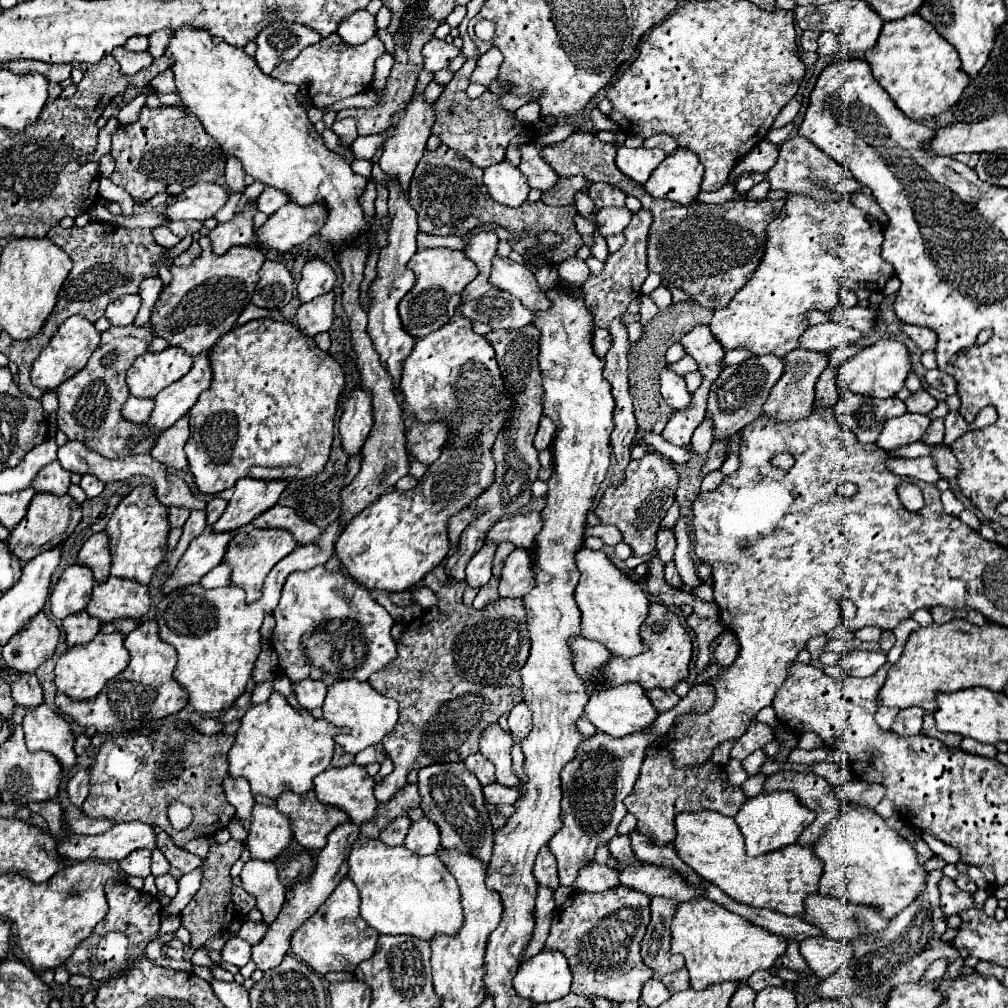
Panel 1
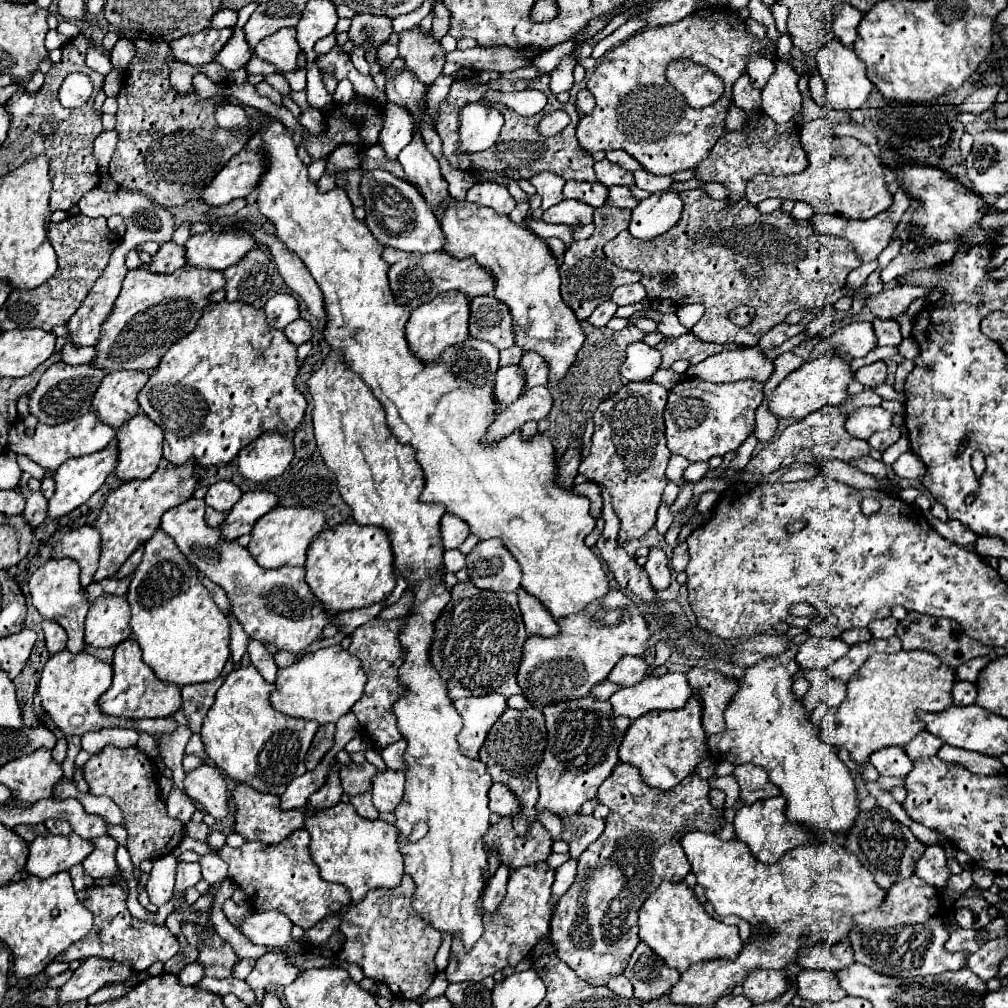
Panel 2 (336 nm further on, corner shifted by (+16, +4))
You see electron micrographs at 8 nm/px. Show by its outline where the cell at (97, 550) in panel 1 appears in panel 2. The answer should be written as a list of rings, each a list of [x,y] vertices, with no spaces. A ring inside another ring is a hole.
[[[94,526],[70,530],[54,546],[52,558],[72,558],[80,566],[80,580],[84,586],[92,582],[100,556],[100,532]]]

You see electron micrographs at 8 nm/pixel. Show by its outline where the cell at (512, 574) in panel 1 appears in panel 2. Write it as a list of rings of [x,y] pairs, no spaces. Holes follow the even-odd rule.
[[[500,538],[480,540],[466,556],[466,570],[478,588],[492,592],[516,592],[522,578],[520,566]]]

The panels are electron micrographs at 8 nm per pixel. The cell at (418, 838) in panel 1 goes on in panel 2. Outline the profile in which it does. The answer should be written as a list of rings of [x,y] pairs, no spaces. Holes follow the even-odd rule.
[[[384,770],[372,778],[372,802],[378,812],[394,812],[404,796],[404,772]]]

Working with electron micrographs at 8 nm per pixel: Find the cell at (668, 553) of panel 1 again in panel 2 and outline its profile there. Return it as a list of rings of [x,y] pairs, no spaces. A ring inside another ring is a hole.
[[[652,548],[648,562],[644,564],[644,570],[648,572],[652,586],[656,590],[666,590],[670,586],[670,568],[668,568],[668,560],[666,554],[660,548]]]

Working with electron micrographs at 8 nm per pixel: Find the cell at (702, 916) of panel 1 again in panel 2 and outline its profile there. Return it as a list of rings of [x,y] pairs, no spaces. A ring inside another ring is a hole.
[[[662,882],[652,896],[646,898],[638,910],[638,936],[648,944],[668,966],[676,968],[680,974],[688,970],[690,964],[728,958],[734,960],[742,948],[736,926],[726,926],[706,914],[704,906],[696,900],[692,888],[684,882]]]

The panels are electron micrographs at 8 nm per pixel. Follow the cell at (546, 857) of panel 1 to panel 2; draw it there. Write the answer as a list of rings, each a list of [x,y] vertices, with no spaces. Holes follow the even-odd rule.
[[[528,706],[526,710],[512,710],[506,708],[504,714],[496,720],[496,726],[492,726],[492,732],[488,732],[488,738],[484,740],[484,748],[480,748],[480,762],[488,766],[488,772],[492,776],[492,782],[506,784],[522,802],[522,810],[514,816],[514,828],[520,836],[528,832],[528,824],[536,820],[536,802],[538,802],[538,784],[536,784],[536,770],[542,762],[542,754],[546,748],[546,726],[544,726],[544,714]]]

